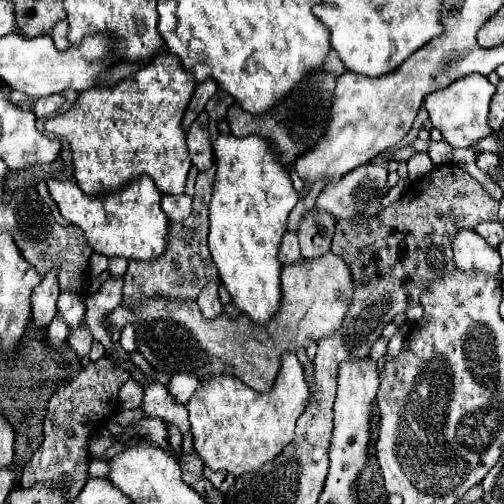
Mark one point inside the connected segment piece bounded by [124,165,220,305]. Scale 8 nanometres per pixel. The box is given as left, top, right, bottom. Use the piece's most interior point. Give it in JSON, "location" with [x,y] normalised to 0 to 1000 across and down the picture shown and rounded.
{"location":[367,532]}

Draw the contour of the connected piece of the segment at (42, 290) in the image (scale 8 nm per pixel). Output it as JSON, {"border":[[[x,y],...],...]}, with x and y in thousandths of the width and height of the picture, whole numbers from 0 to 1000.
{"border":[[[91,542],[91,550],[79,558],[79,565],[63,581],[63,625],[67,641],[95,649],[99,637],[111,625],[111,593],[119,585],[115,573],[115,546]]]}

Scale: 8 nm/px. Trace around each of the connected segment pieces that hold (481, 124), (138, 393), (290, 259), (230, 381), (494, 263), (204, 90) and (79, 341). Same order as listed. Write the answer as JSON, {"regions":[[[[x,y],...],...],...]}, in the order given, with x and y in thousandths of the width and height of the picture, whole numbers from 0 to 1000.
{"regions":[[[[933,145],[893,165],[889,173],[845,188],[841,212],[849,216],[853,240],[877,264],[881,280],[889,280],[897,292],[937,292],[956,272],[976,264],[968,248],[968,212],[980,185],[984,185],[984,173],[960,149]]],[[[254,752],[238,772],[238,804],[246,812],[270,812],[282,804],[282,768],[270,752]]],[[[567,462],[556,486],[556,518],[560,526],[575,526],[575,522],[591,522],[599,518],[599,502],[595,502],[595,486],[591,486],[591,470],[587,462]]],[[[563,700],[560,704],[560,728],[548,748],[544,772],[536,780],[512,780],[496,772],[484,760],[472,760],[456,744],[433,744],[401,760],[401,772],[393,772],[389,784],[373,796],[369,812],[377,819],[377,843],[381,843],[381,867],[385,867],[385,891],[393,907],[421,931],[444,931],[468,946],[512,935],[524,919],[548,911],[567,879],[583,871],[583,843],[587,831],[603,819],[615,792],[611,760],[603,756],[603,732],[587,708],[587,700]]],[[[917,458],[901,474],[901,518],[917,538],[952,538],[976,550],[992,550],[992,502],[976,494],[944,458]]],[[[409,157],[405,165],[393,165],[393,169],[389,169],[389,181],[385,181],[385,188],[381,188],[377,204],[373,204],[373,216],[369,216],[369,224],[365,224],[365,236],[361,236],[361,256],[365,256],[365,260],[377,256],[381,240],[393,232],[397,220],[405,220],[413,196],[417,196],[429,181],[433,181],[433,173],[429,173],[429,161],[421,161],[421,157]]],[[[163,641],[159,649],[151,649],[151,653],[143,653],[139,657],[139,673],[135,673],[135,685],[151,696],[151,704],[155,708],[167,708],[167,704],[175,704],[175,696],[179,696],[179,688],[183,688],[183,661],[179,661],[179,653],[171,649],[171,641]]]]}

